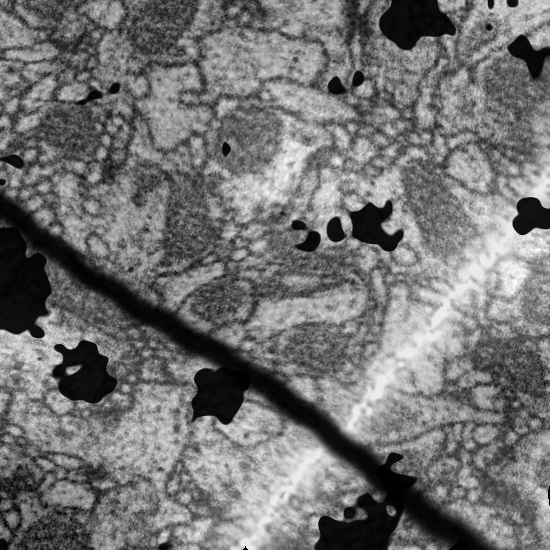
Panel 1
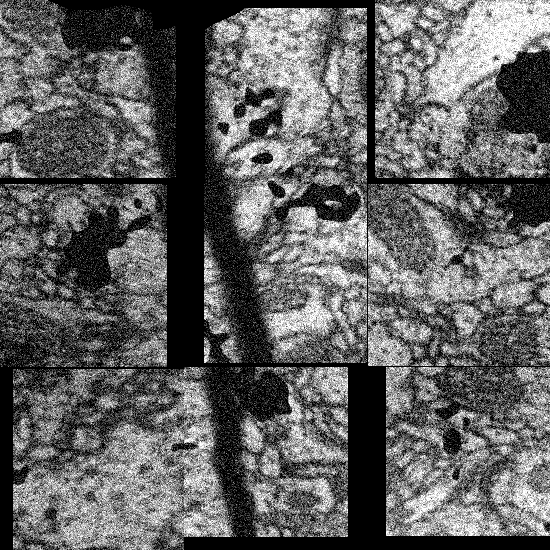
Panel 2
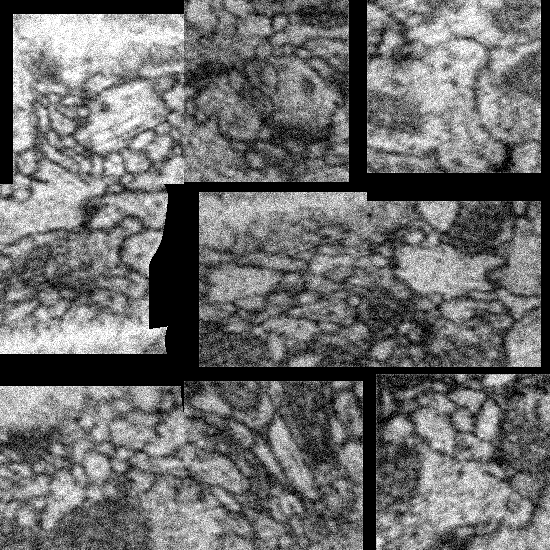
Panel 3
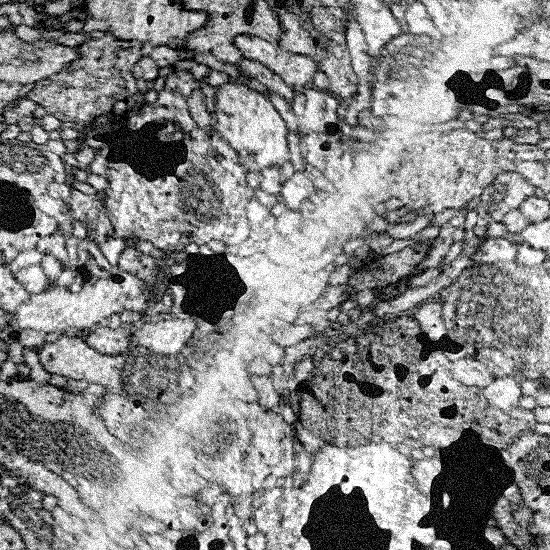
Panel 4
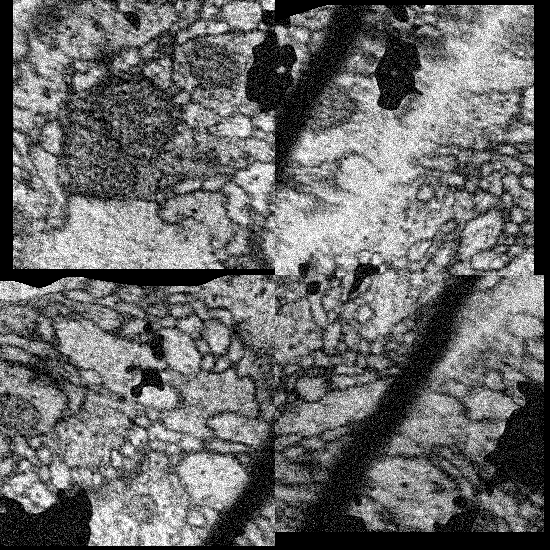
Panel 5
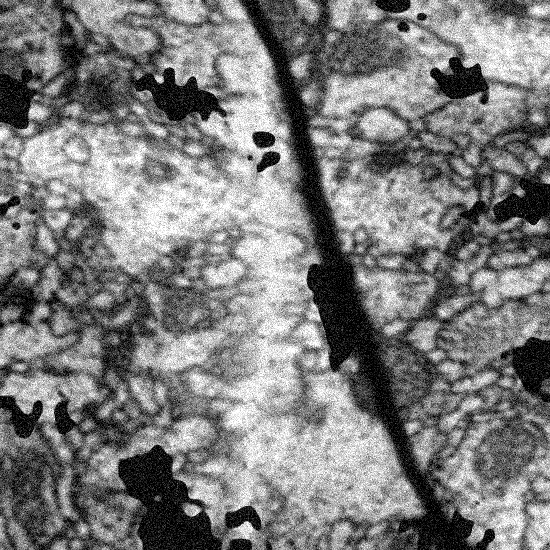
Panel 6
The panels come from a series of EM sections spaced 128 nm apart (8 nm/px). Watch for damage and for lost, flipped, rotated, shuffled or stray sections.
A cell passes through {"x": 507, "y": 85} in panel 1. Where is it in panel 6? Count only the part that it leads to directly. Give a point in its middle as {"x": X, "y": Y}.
{"x": 488, "y": 111}

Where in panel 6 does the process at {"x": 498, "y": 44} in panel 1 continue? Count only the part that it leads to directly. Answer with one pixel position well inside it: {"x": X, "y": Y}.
{"x": 396, "y": 65}

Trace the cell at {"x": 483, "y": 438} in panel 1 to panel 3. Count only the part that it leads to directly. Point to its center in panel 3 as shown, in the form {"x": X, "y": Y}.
{"x": 262, "y": 26}

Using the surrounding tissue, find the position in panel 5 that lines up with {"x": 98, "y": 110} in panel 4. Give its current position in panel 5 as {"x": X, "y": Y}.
{"x": 101, "y": 475}

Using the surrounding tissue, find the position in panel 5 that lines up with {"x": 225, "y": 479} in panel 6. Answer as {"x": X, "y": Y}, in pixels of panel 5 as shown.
{"x": 476, "y": 466}

